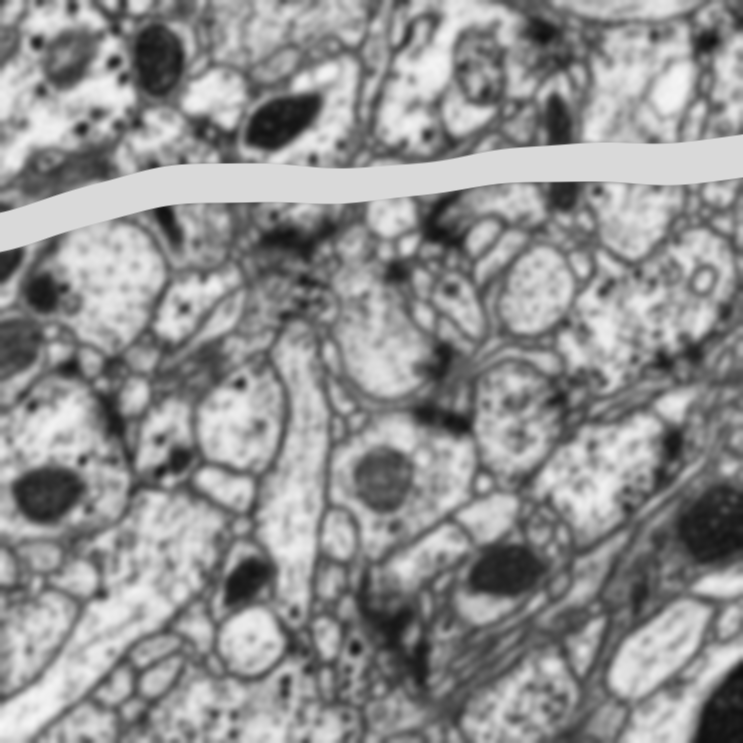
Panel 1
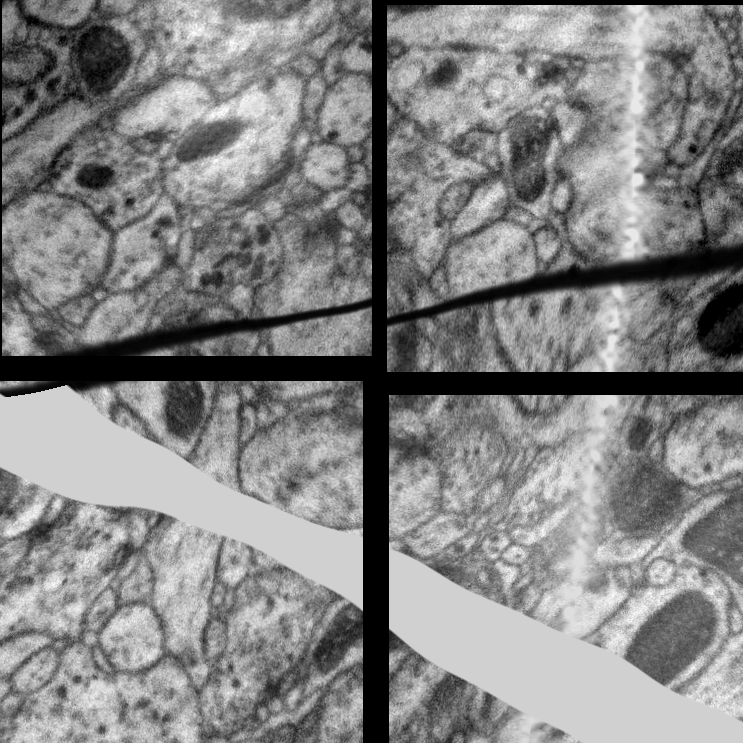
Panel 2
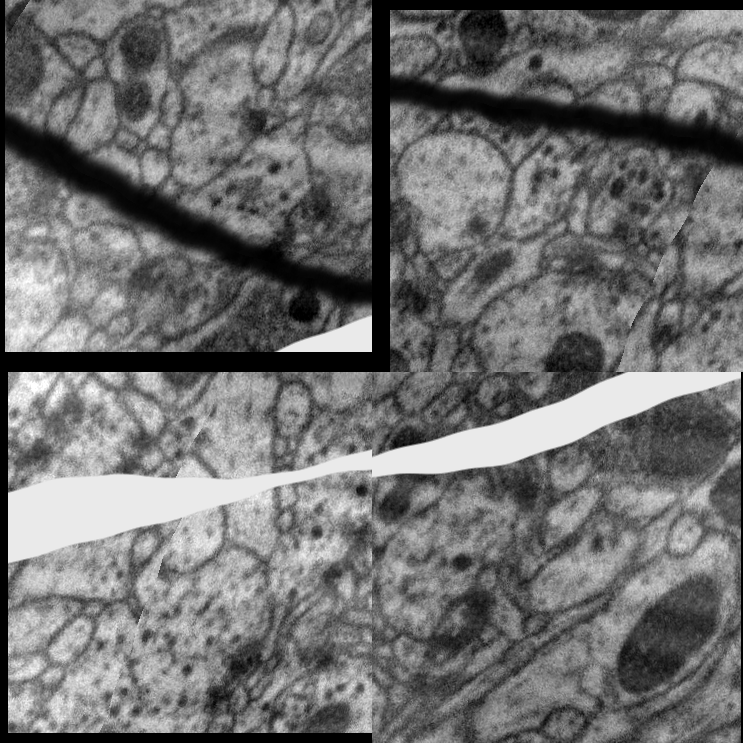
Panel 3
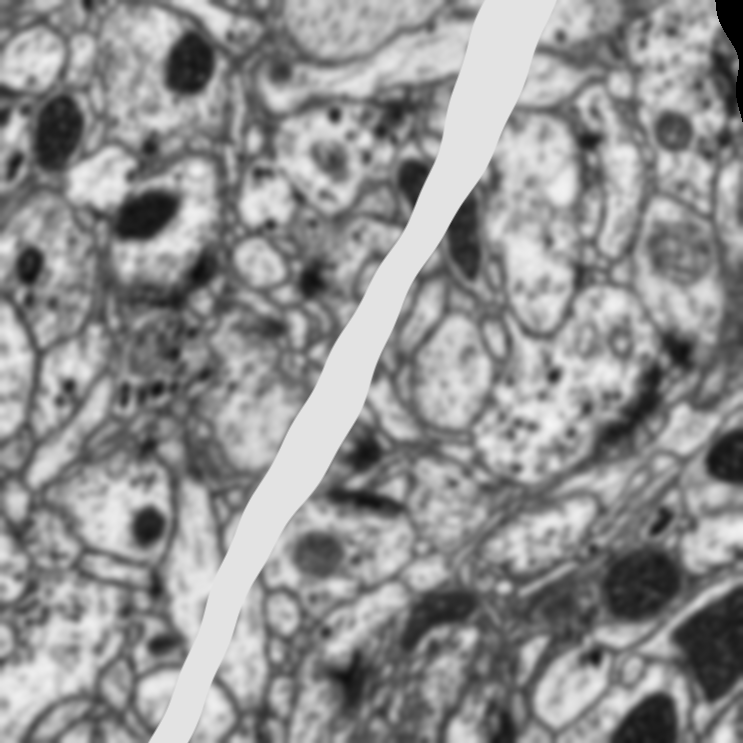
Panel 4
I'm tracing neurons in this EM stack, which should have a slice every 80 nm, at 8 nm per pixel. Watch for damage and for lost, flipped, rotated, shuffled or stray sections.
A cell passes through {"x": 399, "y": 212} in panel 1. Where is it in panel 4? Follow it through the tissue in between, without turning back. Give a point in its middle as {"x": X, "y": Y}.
{"x": 262, "y": 265}

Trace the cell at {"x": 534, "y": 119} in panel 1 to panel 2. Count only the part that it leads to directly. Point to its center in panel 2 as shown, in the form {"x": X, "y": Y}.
{"x": 478, "y": 145}

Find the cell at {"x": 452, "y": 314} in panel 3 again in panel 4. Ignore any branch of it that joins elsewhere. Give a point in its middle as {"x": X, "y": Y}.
{"x": 65, "y": 447}

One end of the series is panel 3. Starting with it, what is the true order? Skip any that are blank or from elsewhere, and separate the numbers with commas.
3, 2, 4, 1

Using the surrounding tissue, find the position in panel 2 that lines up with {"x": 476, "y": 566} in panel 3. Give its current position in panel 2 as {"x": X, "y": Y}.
{"x": 432, "y": 735}

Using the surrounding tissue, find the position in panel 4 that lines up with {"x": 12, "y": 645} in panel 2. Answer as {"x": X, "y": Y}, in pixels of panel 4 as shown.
{"x": 38, "y": 724}

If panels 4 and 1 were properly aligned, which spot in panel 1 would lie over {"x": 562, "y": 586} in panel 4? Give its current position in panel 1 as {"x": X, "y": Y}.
{"x": 635, "y": 534}

